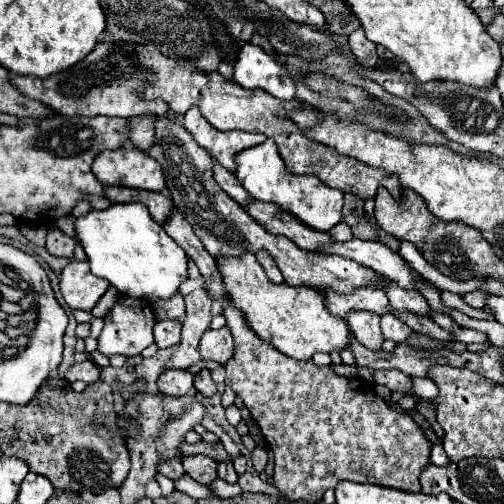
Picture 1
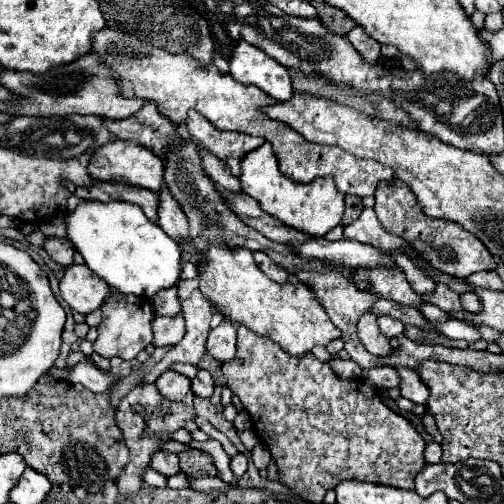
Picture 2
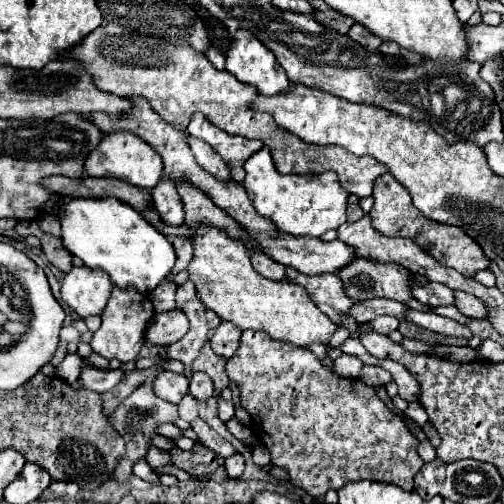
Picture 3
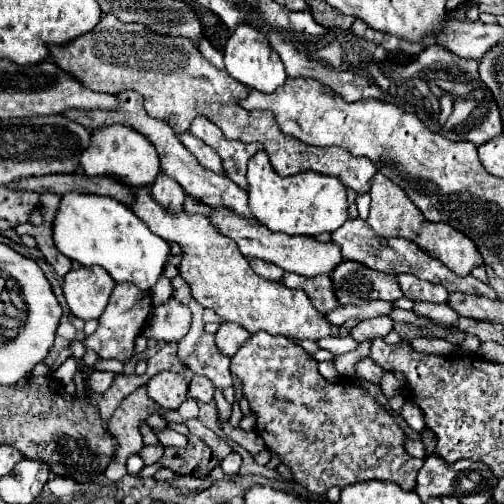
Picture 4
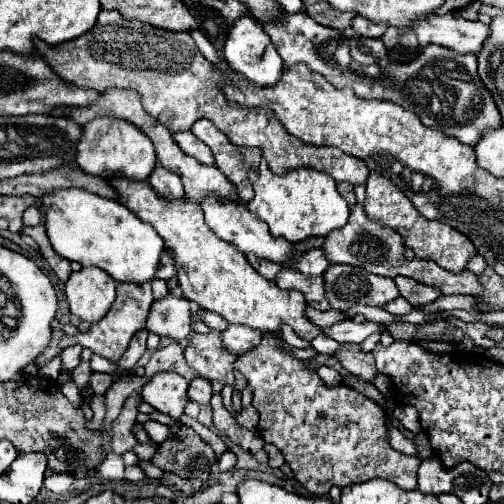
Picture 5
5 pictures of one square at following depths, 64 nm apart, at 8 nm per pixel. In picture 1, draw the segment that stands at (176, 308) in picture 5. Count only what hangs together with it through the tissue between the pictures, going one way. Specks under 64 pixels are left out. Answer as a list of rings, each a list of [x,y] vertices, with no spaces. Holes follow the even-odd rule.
[[[178,320],[156,322],[156,326],[154,326],[154,338],[156,338],[158,348],[176,346],[180,342],[180,328],[182,328],[182,324]]]

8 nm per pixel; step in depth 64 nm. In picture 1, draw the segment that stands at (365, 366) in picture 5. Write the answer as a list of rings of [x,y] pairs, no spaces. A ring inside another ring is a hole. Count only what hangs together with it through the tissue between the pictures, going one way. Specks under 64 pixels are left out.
[[[378,370],[374,374],[374,382],[384,384],[390,390],[396,390],[402,394],[412,394],[412,378],[400,370]]]

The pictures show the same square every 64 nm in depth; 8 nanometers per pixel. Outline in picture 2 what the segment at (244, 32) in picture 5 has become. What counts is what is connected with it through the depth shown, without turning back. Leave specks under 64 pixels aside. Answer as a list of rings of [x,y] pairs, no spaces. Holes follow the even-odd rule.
[[[238,42],[230,60],[230,76],[246,86],[258,86],[276,100],[290,100],[294,90],[288,70],[260,48]]]

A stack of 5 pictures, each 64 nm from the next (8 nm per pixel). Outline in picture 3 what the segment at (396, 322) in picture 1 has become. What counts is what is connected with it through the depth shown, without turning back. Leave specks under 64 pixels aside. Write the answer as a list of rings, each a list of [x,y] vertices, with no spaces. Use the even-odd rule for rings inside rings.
[[[378,316],[376,320],[372,320],[372,328],[376,328],[376,332],[380,334],[390,334],[394,330],[398,330],[398,320],[392,316]]]

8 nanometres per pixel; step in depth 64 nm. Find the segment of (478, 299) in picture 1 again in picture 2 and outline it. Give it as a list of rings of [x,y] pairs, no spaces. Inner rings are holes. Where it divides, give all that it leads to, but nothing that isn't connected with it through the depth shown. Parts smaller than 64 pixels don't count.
[[[466,292],[466,294],[462,294],[462,296],[460,296],[460,300],[462,300],[464,308],[466,308],[468,312],[472,312],[472,314],[476,314],[476,312],[480,312],[482,310],[482,304],[474,292]]]

